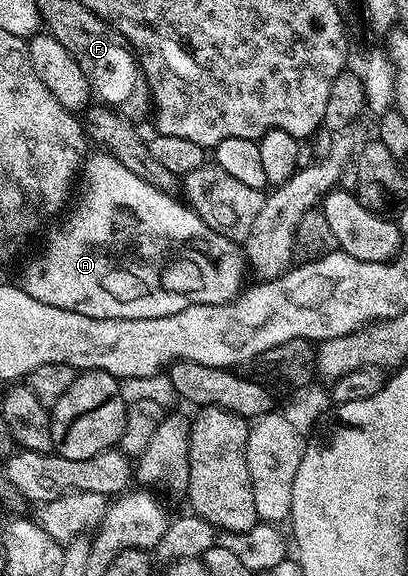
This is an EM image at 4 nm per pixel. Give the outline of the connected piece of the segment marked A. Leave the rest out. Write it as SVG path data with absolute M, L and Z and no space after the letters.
M91 152L81 166L70 214L68 209L57 222L59 225L47 235L46 246L27 263L21 288L32 299L48 303L48 307L76 311L92 319L156 319L176 315L184 307L234 300L244 285L243 250L239 246L237 249L235 242L223 233L212 231L189 204L178 202L175 196L137 178L111 152L100 152L103 153Z

